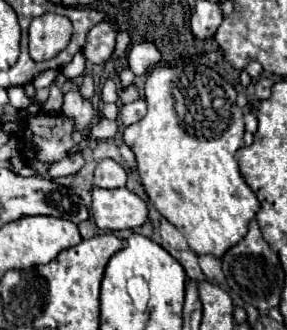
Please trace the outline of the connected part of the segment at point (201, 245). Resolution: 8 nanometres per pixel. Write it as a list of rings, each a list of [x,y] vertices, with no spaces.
[[[163,65],[163,67],[153,67],[151,73],[147,75],[147,83],[145,83],[145,101],[149,105],[147,109],[147,115],[139,121],[139,123],[133,123],[129,127],[125,127],[123,131],[123,141],[133,149],[137,161],[139,161],[139,175],[141,175],[141,181],[145,185],[145,193],[149,197],[149,201],[155,205],[155,209],[169,221],[173,223],[179,233],[187,239],[189,247],[197,253],[197,255],[213,255],[217,259],[221,259],[225,255],[227,249],[231,249],[233,245],[237,245],[245,235],[247,235],[247,225],[249,221],[257,215],[261,203],[257,199],[257,195],[249,189],[249,185],[245,183],[245,179],[241,177],[239,173],[239,167],[237,167],[237,161],[235,161],[235,153],[237,149],[243,147],[243,133],[245,133],[245,125],[243,125],[243,111],[237,107],[235,103],[235,89],[221,77],[217,75],[213,69],[205,67],[205,65],[183,65],[183,67],[169,67],[169,65]]]

